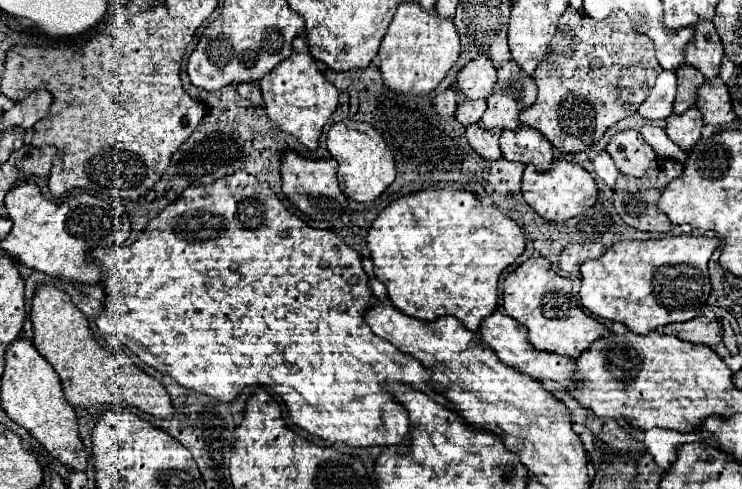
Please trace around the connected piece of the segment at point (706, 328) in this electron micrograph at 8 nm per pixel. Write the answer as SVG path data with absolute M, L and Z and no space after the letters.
M695 317L685 323L671 323L661 329L665 335L673 335L681 341L689 341L695 345L717 345L723 339L723 329L719 321L709 321L705 317Z

